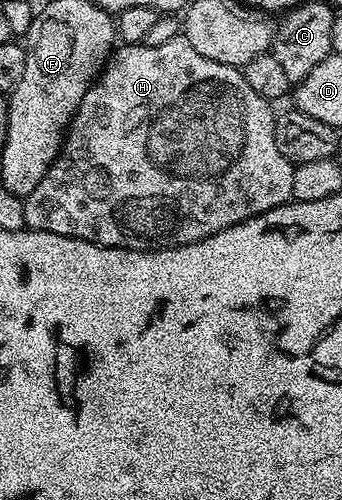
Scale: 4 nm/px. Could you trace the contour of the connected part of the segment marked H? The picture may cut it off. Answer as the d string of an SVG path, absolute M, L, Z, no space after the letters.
M185 37L165 41L165 45L147 46L146 43L123 45L112 54L107 66L99 73L98 79L91 84L85 93L81 105L75 110L71 126L67 128L63 145L59 148L59 156L53 161L49 173L41 177L37 189L23 199L25 224L32 231L57 233L61 237L73 237L81 241L96 243L102 247L124 247L134 251L149 251L166 247L180 247L197 243L211 235L221 233L246 219L257 217L269 209L279 207L282 203L292 202L293 173L296 164L291 163L277 149L275 136L276 112L271 111L272 104L263 99L245 81L242 70L229 65L221 65L217 61L209 61L209 57L201 57L193 45Z

